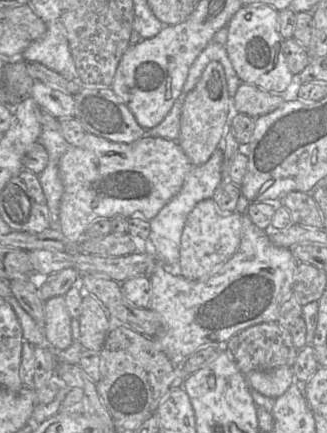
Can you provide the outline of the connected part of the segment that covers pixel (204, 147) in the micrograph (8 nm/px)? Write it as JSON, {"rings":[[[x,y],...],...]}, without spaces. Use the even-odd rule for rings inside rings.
{"rings":[[[211,61],[206,66],[200,80],[185,98],[181,118],[180,118],[180,134],[178,143],[185,155],[188,157],[192,166],[200,166],[206,163],[214,153],[221,147],[223,136],[225,134],[225,124],[230,113],[231,97],[228,94],[228,85],[223,66],[217,61]]]}

